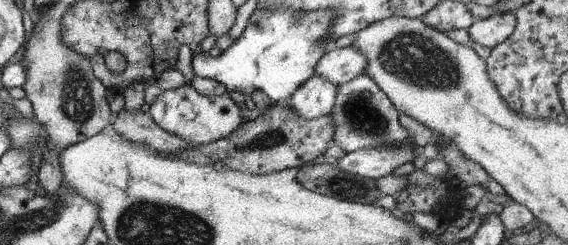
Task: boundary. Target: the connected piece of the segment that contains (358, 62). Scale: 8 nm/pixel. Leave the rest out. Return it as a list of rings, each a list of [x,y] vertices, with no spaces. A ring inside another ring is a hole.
[[[329,48],[323,58],[319,58],[315,73],[333,84],[341,84],[353,80],[355,76],[365,75],[367,60],[353,48]]]

